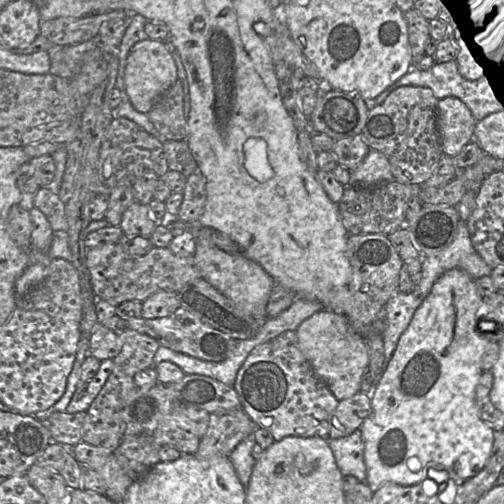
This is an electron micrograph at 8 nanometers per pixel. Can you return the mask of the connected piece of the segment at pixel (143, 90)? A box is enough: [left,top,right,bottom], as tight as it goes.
[124,38,177,114]

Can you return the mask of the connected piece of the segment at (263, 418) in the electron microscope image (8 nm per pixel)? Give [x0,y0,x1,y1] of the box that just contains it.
[234,331,339,441]

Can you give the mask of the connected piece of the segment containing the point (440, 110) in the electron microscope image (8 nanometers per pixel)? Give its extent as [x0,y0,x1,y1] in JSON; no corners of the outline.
[437,96,476,157]

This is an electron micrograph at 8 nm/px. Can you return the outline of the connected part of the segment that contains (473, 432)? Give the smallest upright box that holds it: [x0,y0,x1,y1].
[361,269,495,492]

